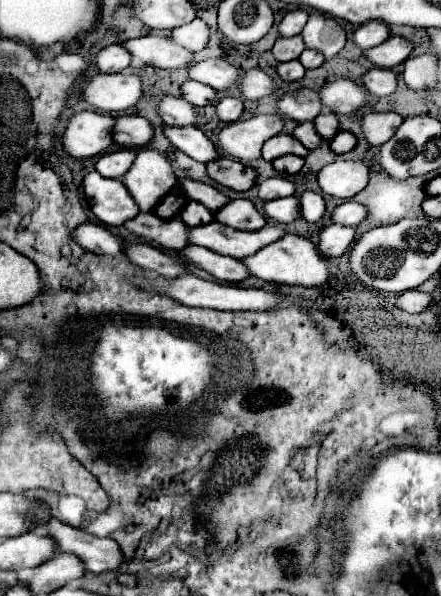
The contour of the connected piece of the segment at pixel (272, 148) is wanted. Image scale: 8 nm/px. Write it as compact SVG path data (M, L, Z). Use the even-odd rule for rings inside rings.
M284 133L270 137L262 147L264 161L272 161L272 159L276 159L280 155L288 155L288 153L298 155L298 157L306 157L308 149L298 139L292 139L292 135L284 135Z

